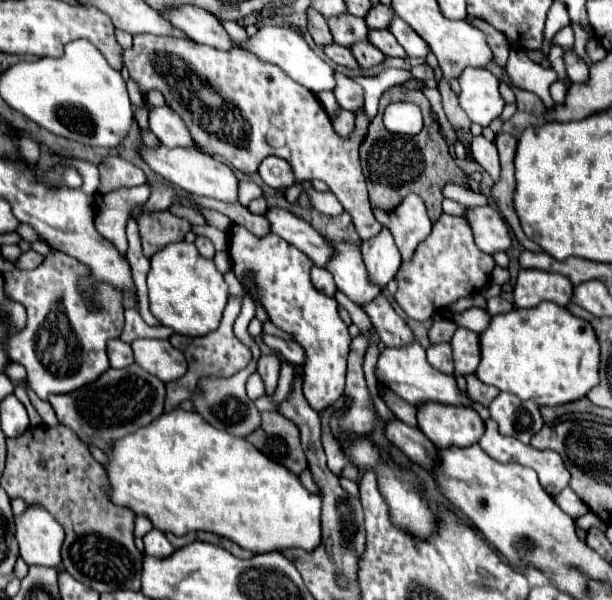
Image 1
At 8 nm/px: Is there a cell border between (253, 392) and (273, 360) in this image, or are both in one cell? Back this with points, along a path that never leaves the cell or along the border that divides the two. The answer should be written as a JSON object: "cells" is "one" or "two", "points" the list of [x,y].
{"cells":"two","points":[[257,372],[260,374],[260,377],[262,377],[262,379],[264,380],[267,396]]}

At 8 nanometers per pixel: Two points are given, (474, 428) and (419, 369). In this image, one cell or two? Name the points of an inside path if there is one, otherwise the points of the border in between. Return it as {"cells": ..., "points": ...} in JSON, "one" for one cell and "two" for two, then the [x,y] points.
{"cells":"two","points":[[418,408],[420,405],[424,405],[424,403],[429,402],[441,403],[442,405],[471,407]]}

